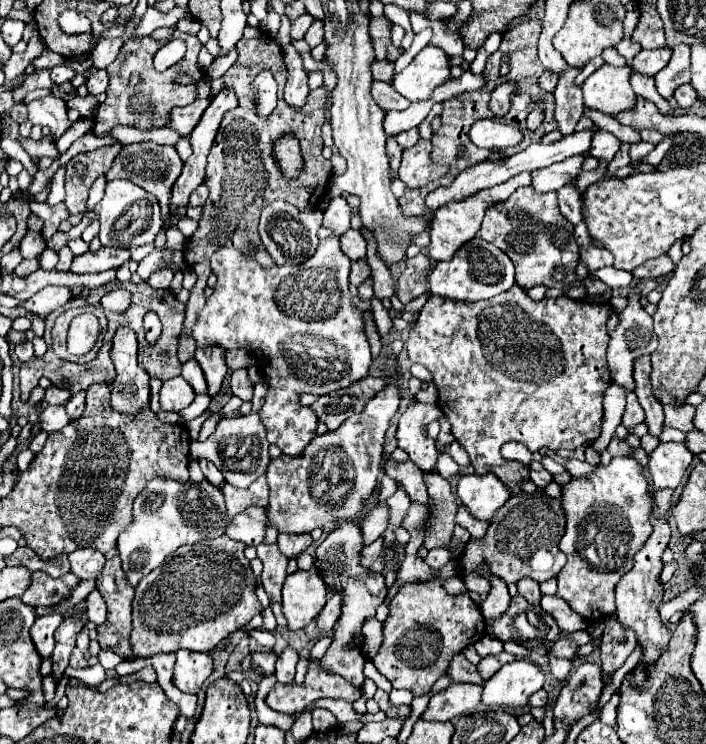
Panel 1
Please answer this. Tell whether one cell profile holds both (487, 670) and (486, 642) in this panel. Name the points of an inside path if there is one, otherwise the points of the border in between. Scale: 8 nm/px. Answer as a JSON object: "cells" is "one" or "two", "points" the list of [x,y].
{"cells":"two","points":[[482,658],[491,655],[498,655],[499,653],[502,653],[504,650]]}

